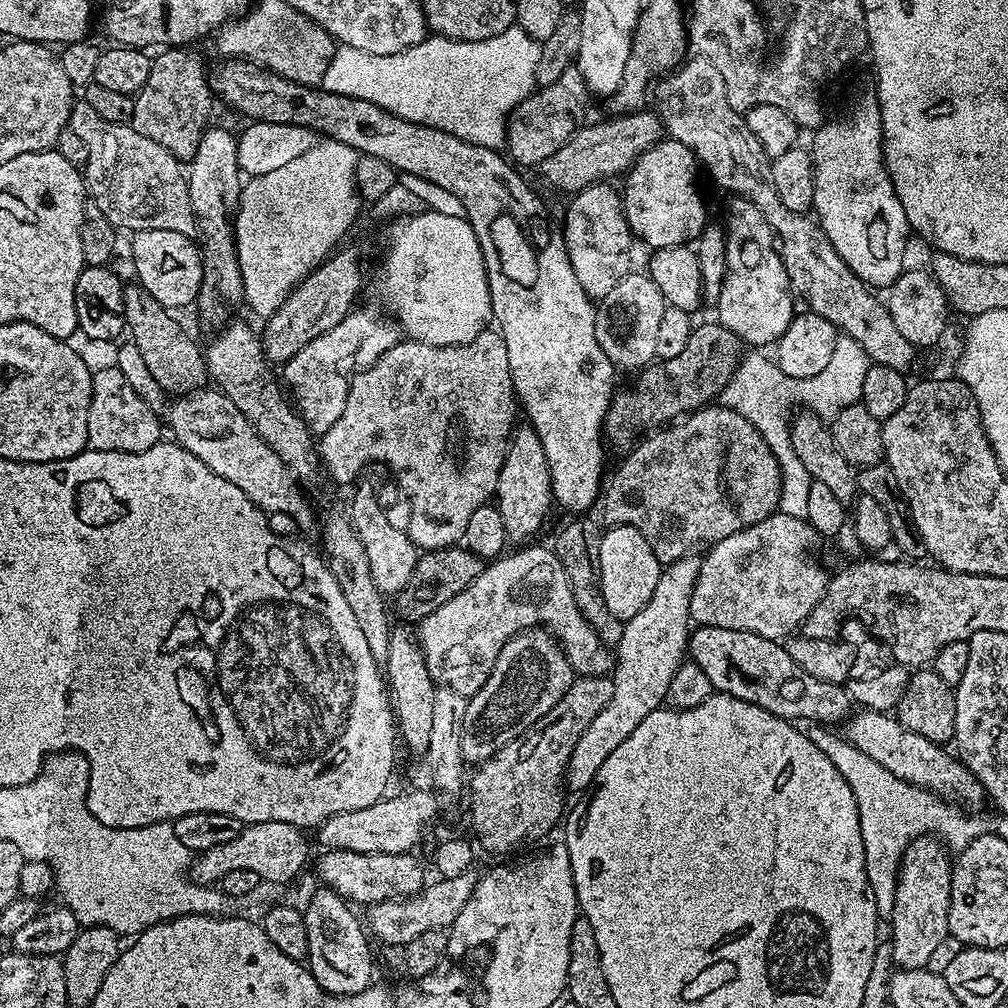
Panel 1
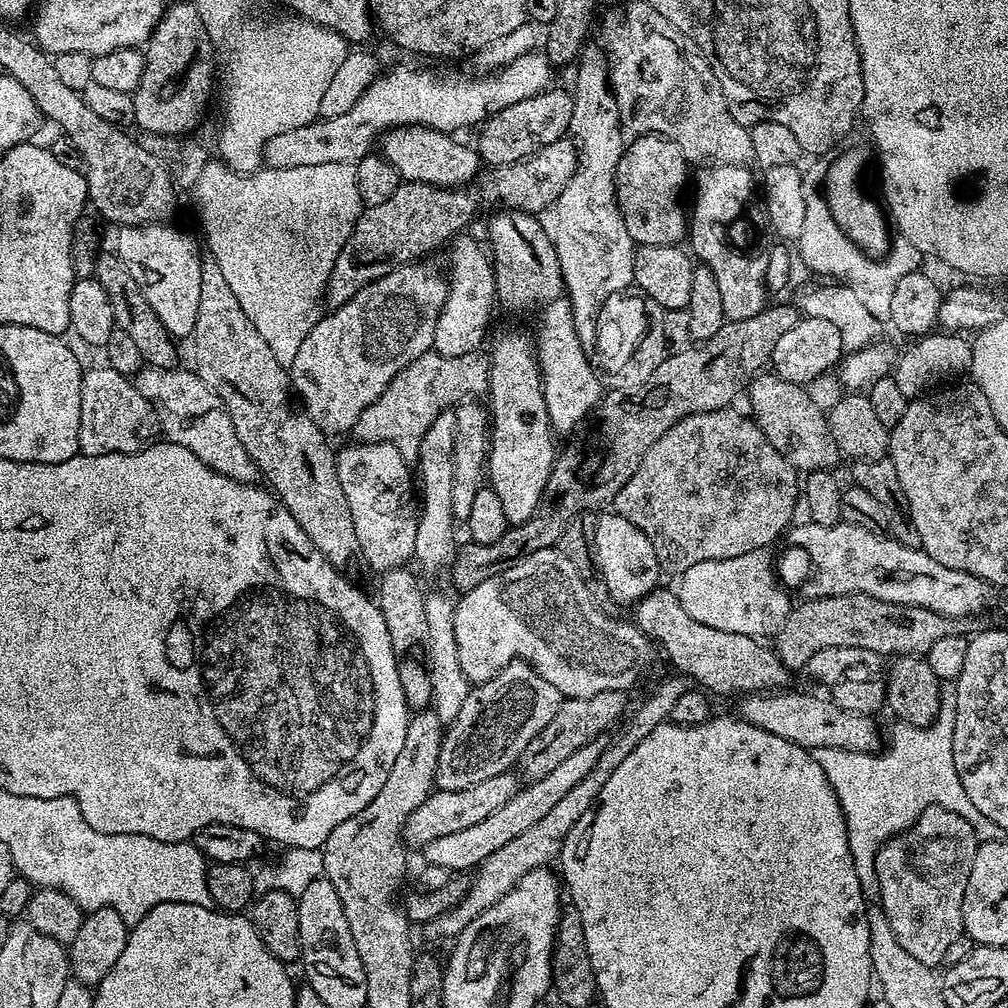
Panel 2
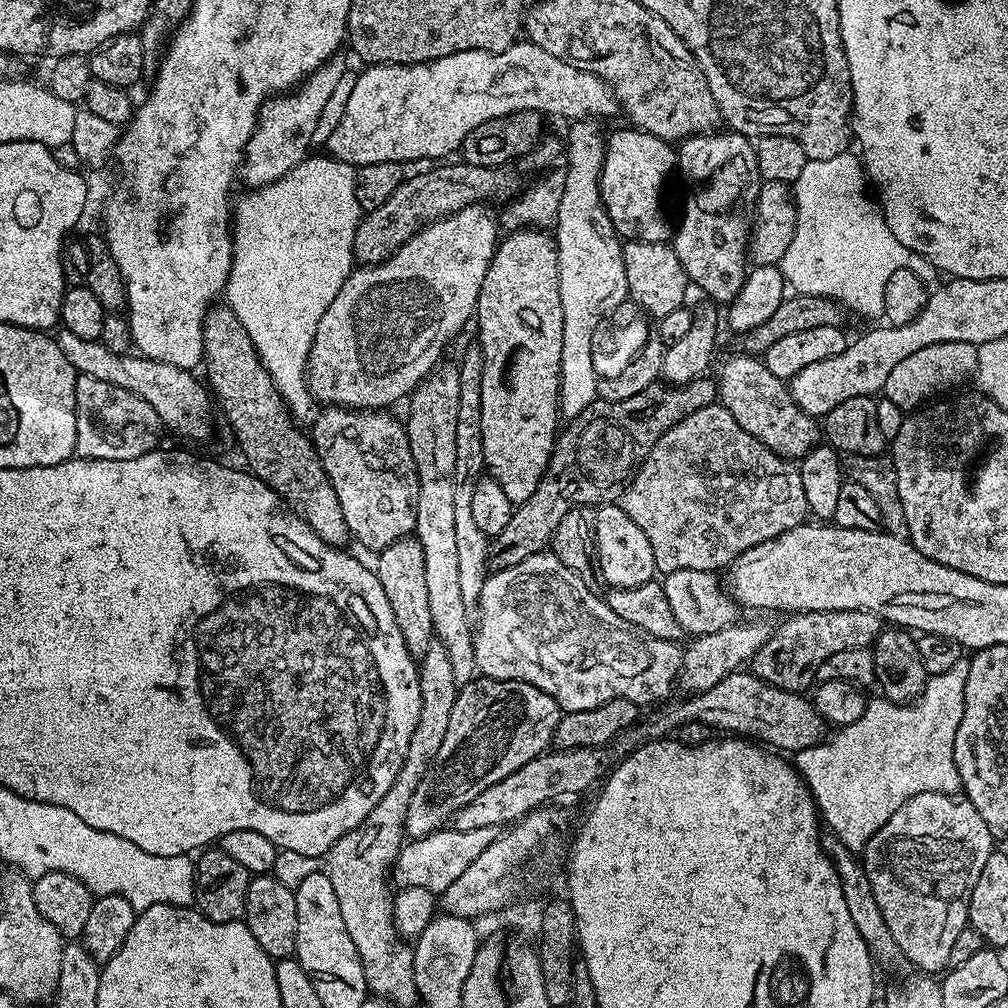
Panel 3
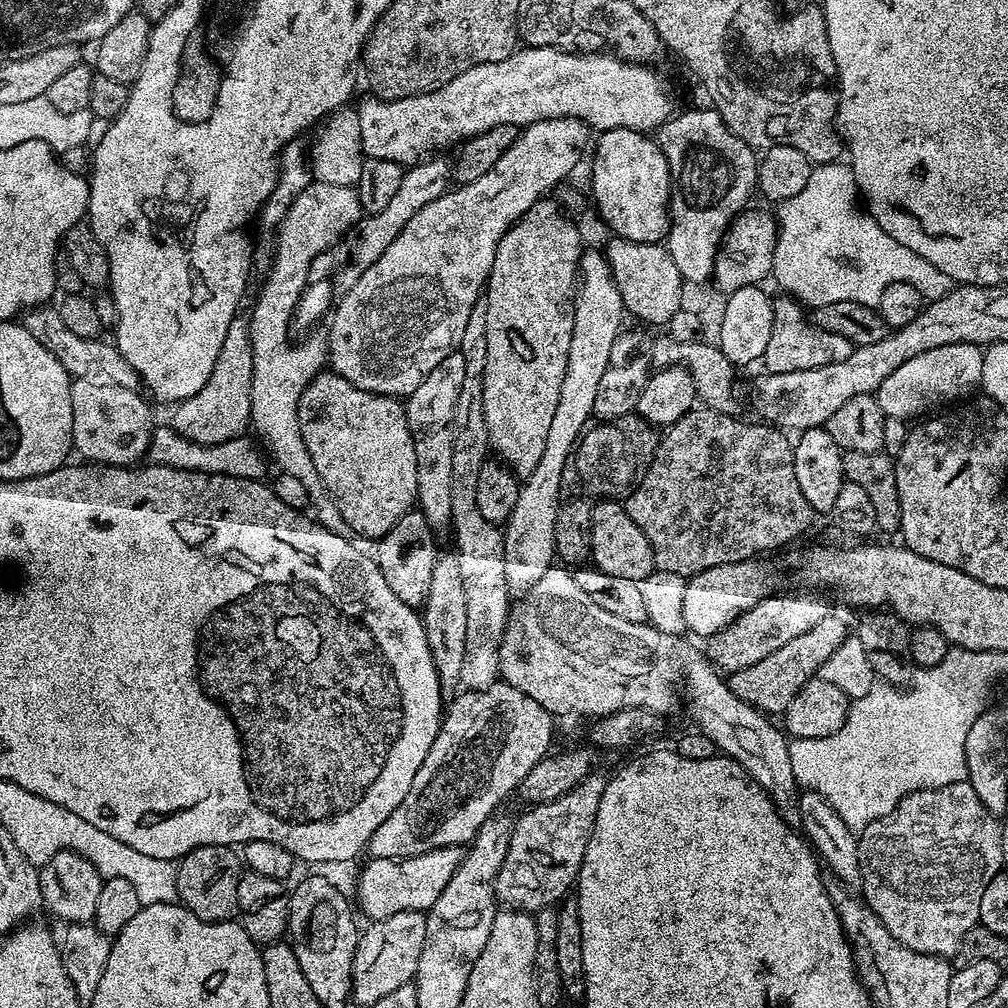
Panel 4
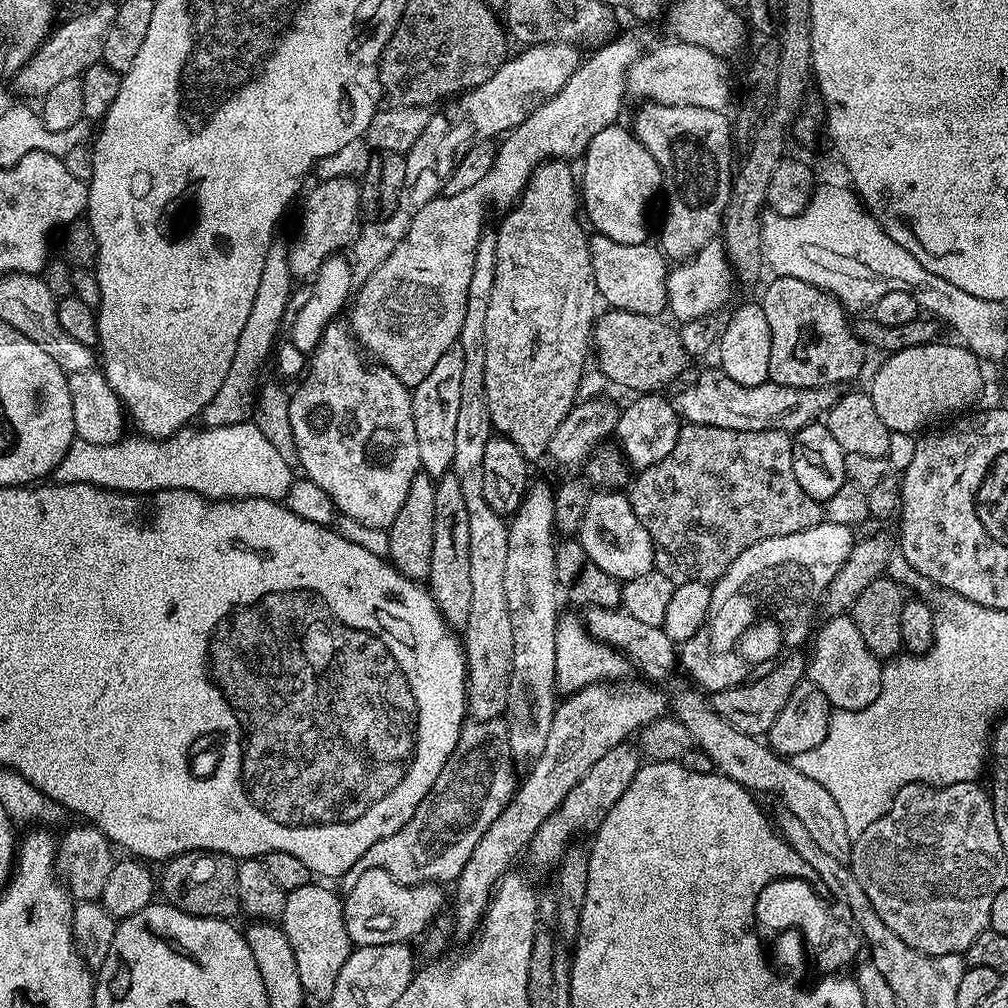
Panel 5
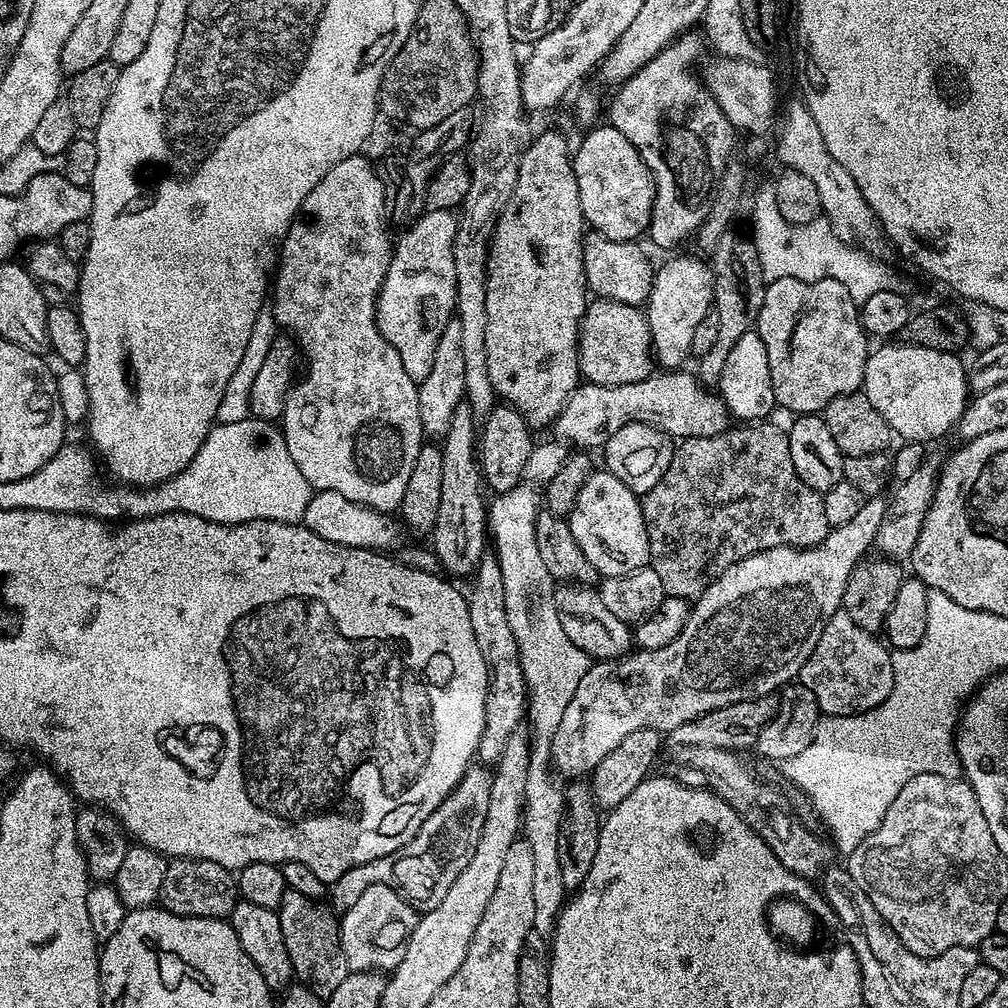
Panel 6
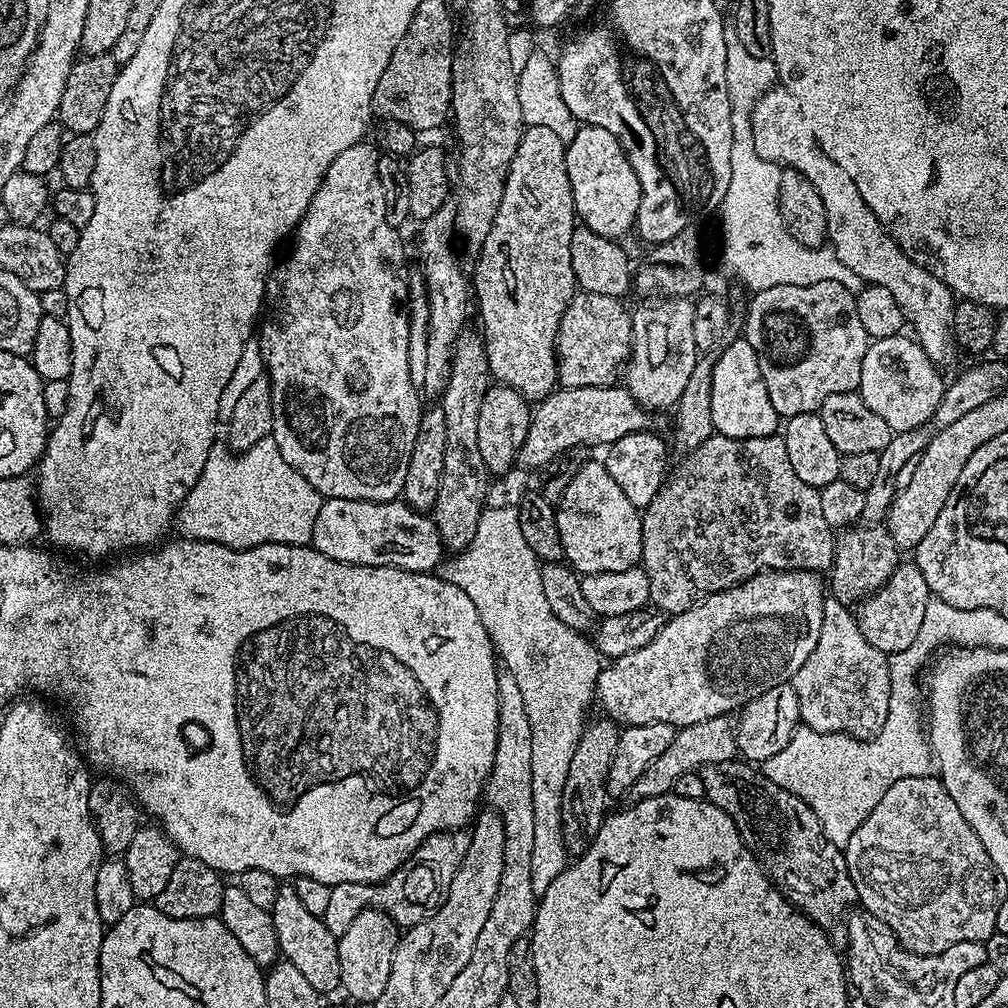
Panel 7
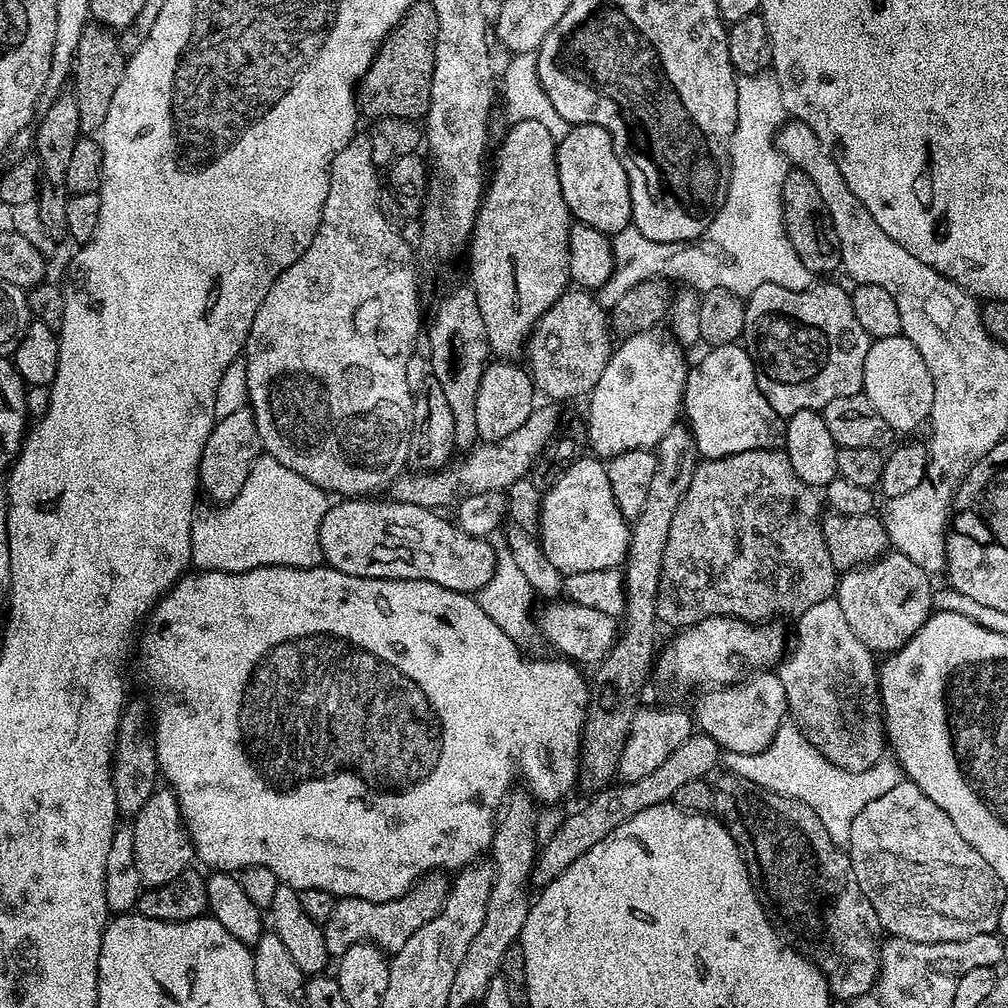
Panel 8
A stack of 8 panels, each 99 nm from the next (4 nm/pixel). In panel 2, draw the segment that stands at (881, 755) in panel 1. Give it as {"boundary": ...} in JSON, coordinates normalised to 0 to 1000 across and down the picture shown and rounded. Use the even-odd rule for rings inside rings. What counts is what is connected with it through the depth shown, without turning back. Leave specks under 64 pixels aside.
{"boundary":[[[771,685],[765,688],[742,688],[732,703],[735,714],[744,716],[756,724],[762,724],[764,728],[772,728],[772,732],[780,732],[780,736],[788,736],[792,740],[809,744],[812,742],[826,742],[827,744],[839,744],[840,746],[860,746],[869,748],[875,742],[875,730],[873,734],[873,722],[868,718],[865,710],[846,708],[843,704],[835,704],[824,692],[817,694],[813,690],[805,690],[802,687],[786,687],[787,685]]]}

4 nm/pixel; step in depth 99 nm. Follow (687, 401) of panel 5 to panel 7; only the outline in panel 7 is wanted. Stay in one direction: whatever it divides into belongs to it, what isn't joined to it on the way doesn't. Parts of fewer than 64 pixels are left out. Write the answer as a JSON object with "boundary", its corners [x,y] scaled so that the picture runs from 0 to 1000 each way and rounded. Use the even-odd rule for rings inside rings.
{"boundary":[[[577,383],[576,385],[553,384],[528,405],[526,427],[514,453],[515,463],[523,466],[539,465],[554,450],[578,442],[587,446],[590,440],[602,442],[621,435],[626,429],[638,429],[648,424],[639,402],[623,390],[622,384]]]}

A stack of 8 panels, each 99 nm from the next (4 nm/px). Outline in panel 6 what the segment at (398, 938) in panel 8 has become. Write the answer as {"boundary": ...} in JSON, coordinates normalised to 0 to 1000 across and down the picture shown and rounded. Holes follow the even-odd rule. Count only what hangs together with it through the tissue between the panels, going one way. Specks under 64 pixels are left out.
{"boundary":[[[469,760],[462,764],[462,768],[456,774],[456,779],[449,784],[444,793],[438,795],[419,815],[415,827],[403,835],[403,839],[396,841],[391,847],[381,851],[375,851],[371,855],[363,855],[359,859],[351,859],[351,863],[343,863],[339,871],[335,871],[327,878],[327,900],[330,905],[339,907],[355,895],[355,890],[359,888],[359,883],[368,877],[385,877],[394,887],[401,890],[410,901],[414,903],[424,903],[433,901],[438,891],[442,891],[442,883],[450,879],[450,871],[462,863],[466,851],[470,851],[470,839],[474,839],[474,830],[478,827],[478,815],[482,815],[482,803],[486,801],[486,780],[488,779],[488,766],[480,760]]]}

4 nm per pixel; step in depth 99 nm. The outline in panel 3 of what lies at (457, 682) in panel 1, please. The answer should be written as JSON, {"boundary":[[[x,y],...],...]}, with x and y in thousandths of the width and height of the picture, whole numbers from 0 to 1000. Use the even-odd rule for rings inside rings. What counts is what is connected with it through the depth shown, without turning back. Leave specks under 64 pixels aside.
{"boundary":[[[541,546],[530,550],[526,554],[514,558],[514,562],[489,566],[478,583],[474,600],[475,607],[476,616],[471,616],[469,634],[472,662],[475,670],[485,675],[517,675],[526,681],[534,681],[534,685],[546,688],[546,692],[550,692],[553,700],[560,706],[589,704],[609,692],[621,692],[625,696],[636,700],[647,698],[650,694],[659,696],[664,693],[662,690],[667,687],[667,679],[669,683],[672,678],[675,669],[676,640],[669,635],[649,633],[649,629],[641,629],[641,625],[631,623],[625,617],[620,617],[618,613],[613,613],[613,609],[609,609],[609,605],[605,605],[602,594],[596,593],[592,588],[585,586],[581,577],[577,577],[577,573],[573,569],[569,569],[569,565],[565,565],[565,562],[554,558],[554,554],[548,551],[547,547]]]}

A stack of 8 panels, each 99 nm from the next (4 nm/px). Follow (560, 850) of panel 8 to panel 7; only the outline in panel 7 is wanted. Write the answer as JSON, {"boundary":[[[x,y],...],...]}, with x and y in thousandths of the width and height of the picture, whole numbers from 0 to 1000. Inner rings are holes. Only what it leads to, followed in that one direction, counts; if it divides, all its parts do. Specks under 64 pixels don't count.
{"boundary":[[[721,709],[700,712],[700,716],[688,716],[672,725],[669,736],[665,736],[664,742],[638,766],[633,776],[629,776],[626,789],[631,794],[664,789],[669,776],[673,776],[677,768],[693,766],[702,758],[715,758],[721,754],[731,753],[731,750],[730,724],[727,715]]]}

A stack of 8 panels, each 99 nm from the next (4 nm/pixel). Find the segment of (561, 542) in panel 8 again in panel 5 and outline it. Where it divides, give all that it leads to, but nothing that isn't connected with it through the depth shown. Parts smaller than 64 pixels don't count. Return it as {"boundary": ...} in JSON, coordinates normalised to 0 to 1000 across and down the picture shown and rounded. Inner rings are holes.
{"boundary":[[[595,486],[584,491],[573,535],[585,555],[613,576],[628,575],[648,566],[649,546],[645,530],[641,530],[641,522],[633,518],[633,510],[629,510],[618,487]]]}

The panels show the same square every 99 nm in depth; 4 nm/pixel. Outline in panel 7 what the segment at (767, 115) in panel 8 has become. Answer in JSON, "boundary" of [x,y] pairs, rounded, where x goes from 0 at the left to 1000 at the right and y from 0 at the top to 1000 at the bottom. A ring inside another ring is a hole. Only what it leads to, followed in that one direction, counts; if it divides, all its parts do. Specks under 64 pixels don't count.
{"boundary":[[[719,31],[720,46],[720,85],[724,89],[724,125],[726,126],[726,140],[724,141],[724,185],[720,185],[720,192],[712,203],[714,209],[714,238],[718,243],[714,246],[714,258],[717,269],[723,275],[731,274],[740,285],[746,286],[747,291],[764,288],[764,284],[804,284],[808,280],[826,278],[846,292],[853,289],[855,280],[847,268],[839,268],[835,260],[829,255],[824,245],[801,246],[793,242],[789,236],[778,227],[774,215],[774,201],[772,201],[772,181],[776,170],[773,163],[760,161],[754,155],[754,148],[748,137],[746,128],[746,109],[750,102],[762,92],[771,82],[770,63],[764,58],[751,58],[749,54],[740,54],[740,46],[730,40],[729,31]]]}

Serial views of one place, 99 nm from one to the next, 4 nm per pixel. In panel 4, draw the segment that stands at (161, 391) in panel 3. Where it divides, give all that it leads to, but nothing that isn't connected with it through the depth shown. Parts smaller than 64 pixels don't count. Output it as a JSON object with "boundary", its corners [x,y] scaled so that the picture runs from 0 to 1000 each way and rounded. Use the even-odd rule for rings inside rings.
{"boundary":[[[55,305],[30,306],[23,311],[22,320],[26,327],[30,327],[30,331],[34,331],[34,335],[38,335],[38,339],[42,339],[42,343],[46,343],[46,347],[54,351],[54,355],[58,355],[58,359],[62,359],[62,363],[72,377],[116,381],[122,385],[140,384],[138,371],[133,367],[133,363],[129,363],[129,359],[125,359],[125,355],[121,355],[114,340],[107,338],[106,341],[103,335],[77,335],[77,331],[72,331],[70,327],[65,327],[65,323],[62,323],[62,315]]]}

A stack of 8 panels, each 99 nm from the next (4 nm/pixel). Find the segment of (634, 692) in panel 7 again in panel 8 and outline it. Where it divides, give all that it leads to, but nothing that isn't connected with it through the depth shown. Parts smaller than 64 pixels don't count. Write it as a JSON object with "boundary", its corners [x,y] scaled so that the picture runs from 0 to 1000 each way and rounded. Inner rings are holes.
{"boundary":[[[705,611],[696,617],[672,626],[663,640],[654,644],[649,655],[649,671],[659,679],[668,679],[671,683],[690,683],[695,681],[721,681],[733,679],[743,671],[755,666],[766,665],[777,656],[780,650],[778,643],[778,623],[774,617],[755,617],[745,619],[742,615],[733,615],[727,611]]]}

